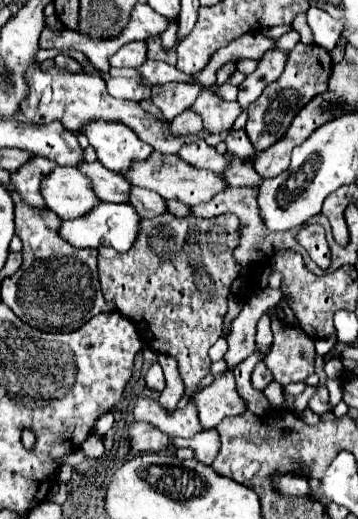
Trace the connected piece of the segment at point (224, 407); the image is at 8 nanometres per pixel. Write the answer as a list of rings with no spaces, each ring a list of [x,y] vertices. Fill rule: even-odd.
[[[231,370],[217,376],[209,386],[197,390],[189,402],[197,408],[203,428],[215,428],[223,418],[245,412],[245,402],[235,390],[235,378]]]

